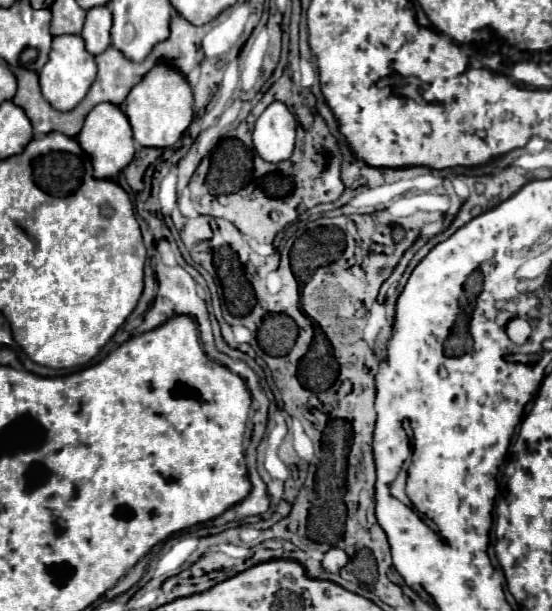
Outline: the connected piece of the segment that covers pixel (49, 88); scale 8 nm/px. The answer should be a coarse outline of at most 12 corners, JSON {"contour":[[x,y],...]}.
{"contour":[[55,36],[39,72],[45,100],[73,110],[97,74],[81,36]]}

